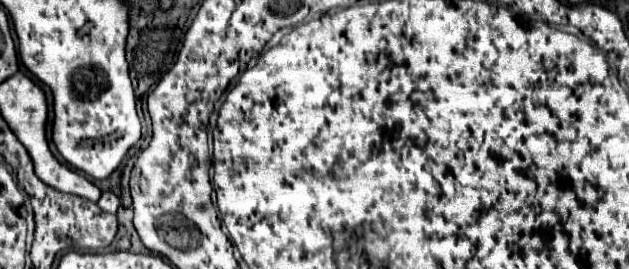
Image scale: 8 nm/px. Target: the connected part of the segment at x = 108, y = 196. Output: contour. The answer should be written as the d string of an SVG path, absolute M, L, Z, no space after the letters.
M103 192L101 194L101 198L97 200L97 204L101 206L101 210L105 210L105 212L111 212L111 214L115 214L117 212L117 208L119 208L119 198L113 194L113 192Z

